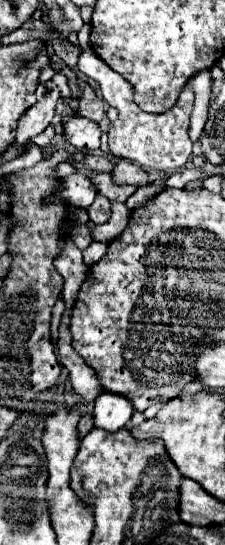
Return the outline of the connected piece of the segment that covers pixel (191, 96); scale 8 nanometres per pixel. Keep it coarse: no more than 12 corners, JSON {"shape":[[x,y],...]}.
{"shape":[[91,48],[77,68],[117,108],[109,148],[153,170],[187,164],[195,92],[167,114],[145,114],[123,76]]}

